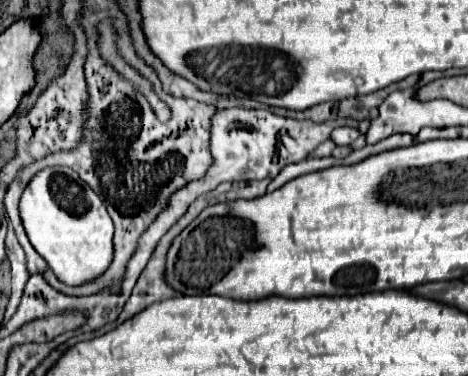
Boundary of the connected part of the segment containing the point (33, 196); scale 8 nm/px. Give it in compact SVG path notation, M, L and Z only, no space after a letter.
M55 166L39 172L25 188L19 210L29 242L59 282L67 286L89 284L113 262L111 216L101 198L71 168Z

